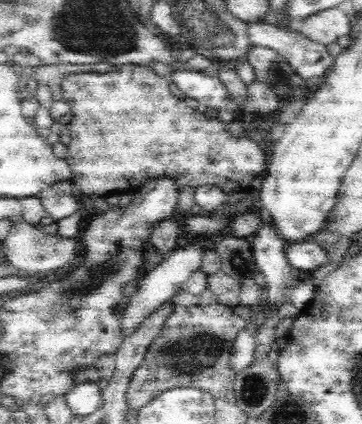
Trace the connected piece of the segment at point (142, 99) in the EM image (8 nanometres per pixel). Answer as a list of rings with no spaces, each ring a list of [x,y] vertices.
[[[135,64],[114,65],[114,68],[112,68],[110,72],[104,72],[104,74],[80,73],[62,78],[60,96],[64,97],[66,104],[70,105],[70,109],[72,109],[72,120],[68,123],[70,125],[69,128],[65,130],[72,139],[70,140],[70,144],[67,145],[65,161],[69,164],[70,170],[72,171],[74,184],[76,184],[82,192],[86,192],[84,197],[88,196],[88,194],[96,194],[96,196],[98,196],[98,194],[120,192],[120,190],[134,191],[140,188],[140,186],[148,184],[150,180],[156,180],[158,176],[160,176],[160,178],[162,178],[162,176],[169,176],[173,178],[180,187],[192,186],[192,188],[204,185],[220,185],[222,182],[228,182],[228,180],[230,180],[230,182],[242,183],[244,186],[253,186],[262,180],[268,162],[260,146],[252,139],[246,137],[233,138],[230,133],[226,132],[227,124],[216,118],[208,118],[206,114],[189,108],[184,101],[180,100],[180,98],[176,98],[170,91],[168,80],[168,77],[164,78],[164,76],[158,76],[150,65],[144,66]]]

